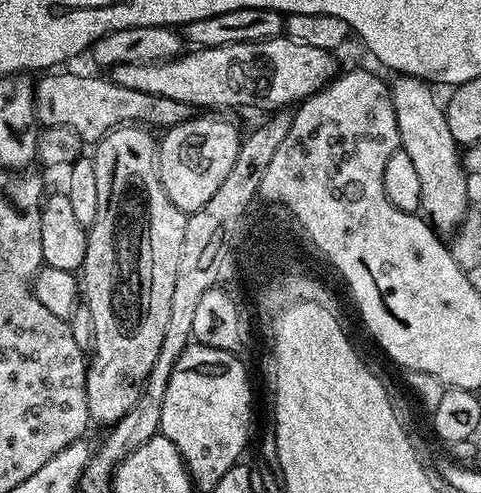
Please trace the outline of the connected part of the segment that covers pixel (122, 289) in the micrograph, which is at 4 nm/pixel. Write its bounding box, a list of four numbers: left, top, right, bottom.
[82,125,188,425]

